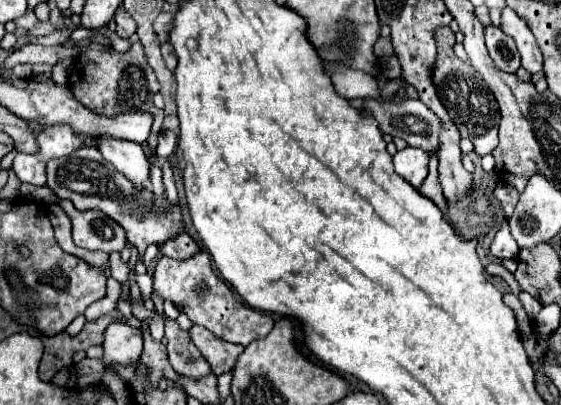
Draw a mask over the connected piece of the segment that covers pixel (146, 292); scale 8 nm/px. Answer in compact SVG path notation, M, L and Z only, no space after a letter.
M147 273L137 275L136 281L143 296L145 296L146 298L150 298L153 289L152 276L148 275Z

